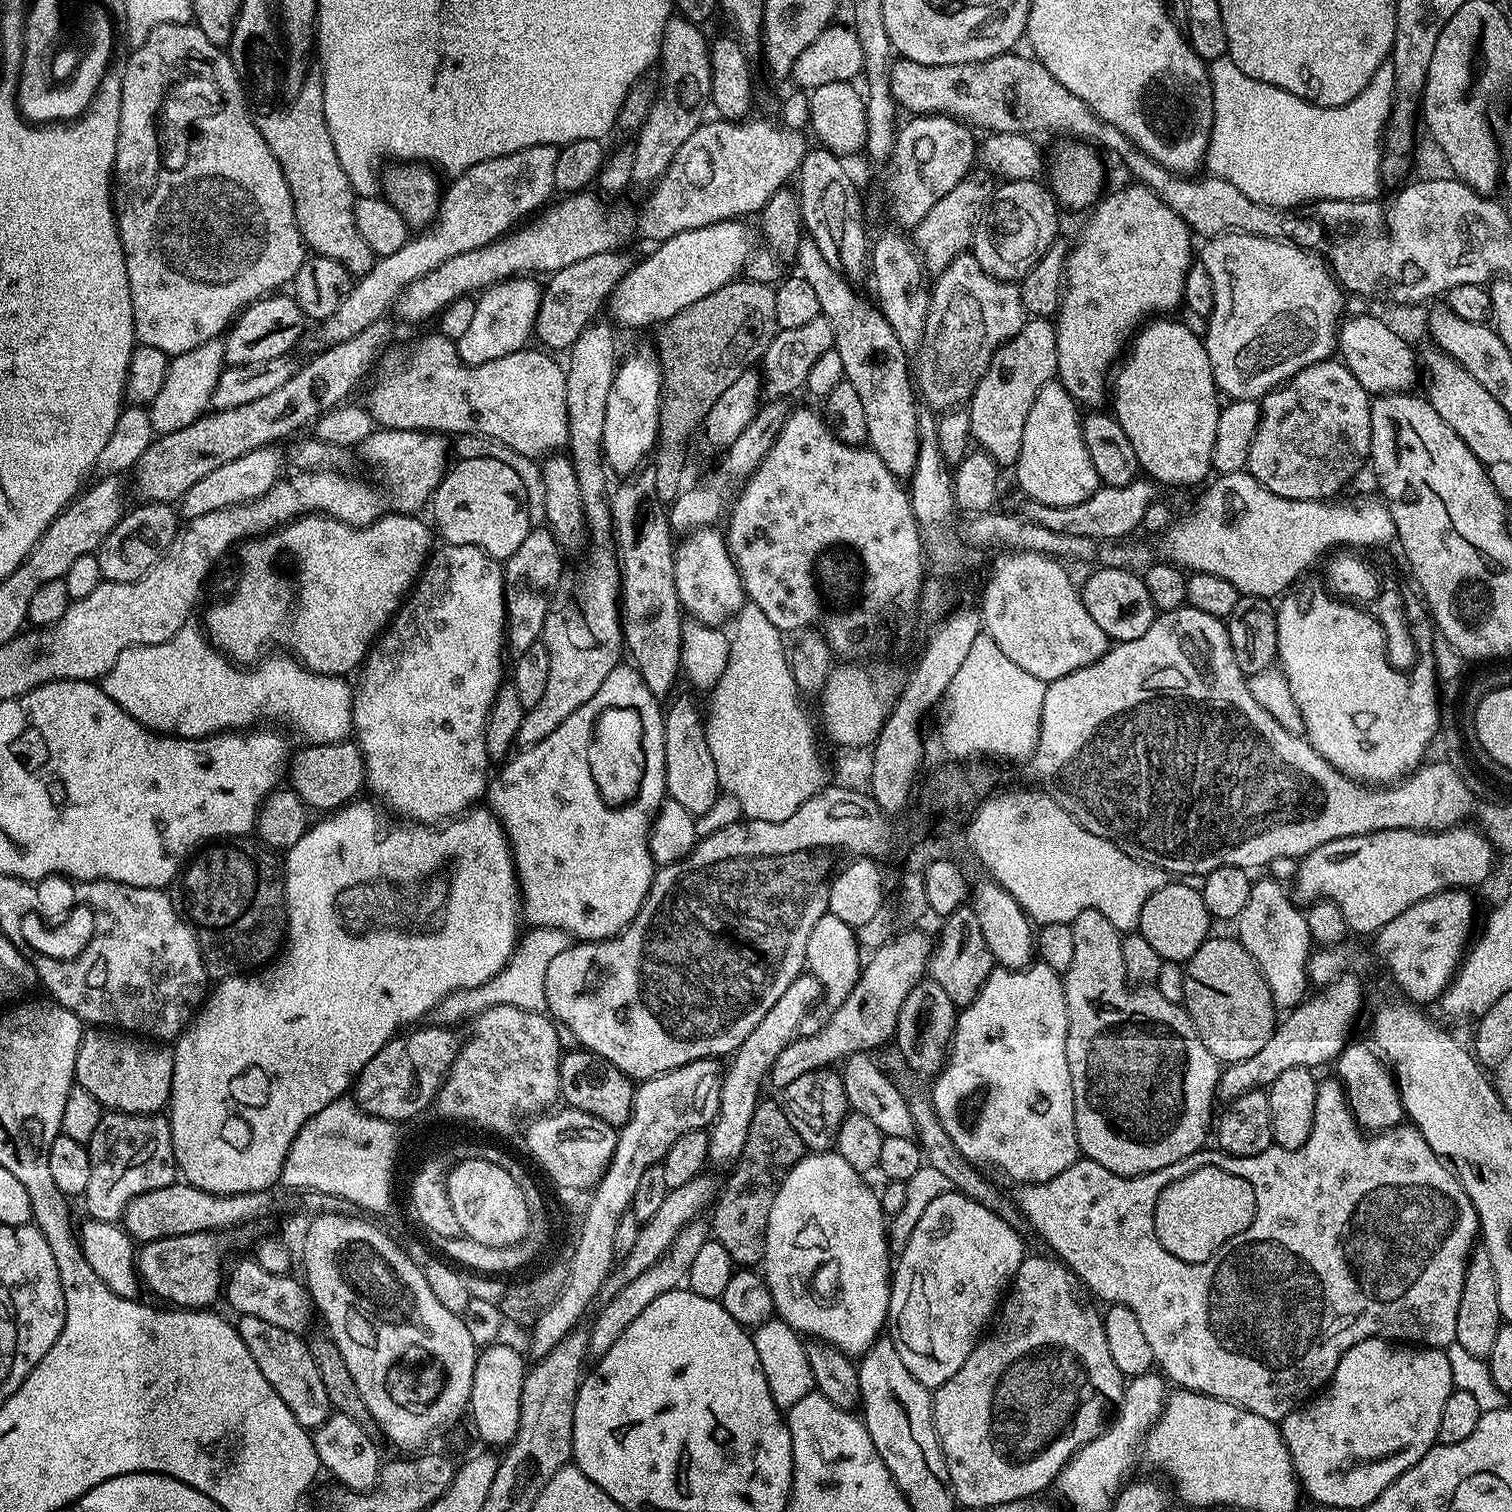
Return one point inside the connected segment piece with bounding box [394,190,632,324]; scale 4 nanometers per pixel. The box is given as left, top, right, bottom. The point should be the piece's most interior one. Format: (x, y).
(581, 225)

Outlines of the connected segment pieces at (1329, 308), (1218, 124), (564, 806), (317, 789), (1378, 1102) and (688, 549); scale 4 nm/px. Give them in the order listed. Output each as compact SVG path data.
M1223 232L1221 236L1213 236L1203 241L1204 249L1199 249L1199 263L1206 266L1206 274L1210 274L1210 282L1214 282L1214 310L1208 315L1208 332L1202 337L1204 349L1210 358L1210 366L1214 374L1214 382L1217 389L1229 401L1234 400L1255 400L1259 401L1268 392L1273 392L1279 388L1285 380L1288 380L1298 370L1306 366L1314 366L1318 362L1329 359L1338 348L1338 329L1342 323L1340 311L1344 308L1345 293L1336 282L1336 277L1332 274L1332 269L1319 255L1313 254L1296 244L1290 244L1283 240L1271 240L1266 236L1250 234L1249 232Z
M1229 56L1211 61L1208 73L1212 83L1212 133L1208 139L1208 155L1206 157L1206 168L1209 173L1223 180L1229 180L1246 198L1250 198L1259 204L1265 204L1271 208L1298 208L1313 200L1375 200L1381 194L1380 184L1380 157L1382 155L1382 133L1385 124L1388 123L1388 115L1392 113L1392 101L1396 98L1396 79L1391 63L1386 62L1372 75L1372 81L1358 94L1358 98L1351 100L1349 104L1343 104L1337 108L1319 108L1317 104L1308 104L1302 98L1282 90L1278 86L1270 86L1266 82L1258 82L1258 78L1250 78L1234 66Z
M621 662L614 670L610 670L606 682L598 686L598 694L594 694L594 698L590 698L586 706L578 706L578 710L574 710L574 714L570 714L570 718L566 718L566 722L562 722L562 726L558 726L554 734L542 738L542 742L517 751L489 783L486 804L508 835L508 844L512 847L512 863L516 865L516 878L520 882L522 916L529 925L537 928L561 928L569 937L580 942L608 940L617 936L640 913L640 907L652 885L652 877L658 871L657 865L652 863L652 822L656 819L656 813L664 803L668 790L664 757L664 712L660 704L658 697L650 694L646 682L642 682L640 671L631 663Z
M347 739L329 744L308 744L304 748L297 756L295 753L287 769L286 780L292 791L300 795L309 809L321 808L321 813L328 814L337 808L343 808L361 795L366 777L359 744Z
M1345 1043L1344 1049L1334 1061L1335 1079L1344 1088L1344 1095L1348 1097L1348 1106L1352 1110L1361 1129L1369 1133L1385 1131L1395 1128L1405 1119L1404 1107L1400 1104L1400 1089L1396 1087L1395 1079L1380 1059L1380 1053L1375 1048L1364 1044Z
M709 526L698 528L691 533L685 540L683 546L675 547L676 561L674 562L674 582L678 590L680 607L689 617L699 620L706 625L723 625L723 620L731 621L746 603L746 593L744 582L740 577L740 571L736 568L736 562L732 559L728 542L723 531L719 532L719 527Z

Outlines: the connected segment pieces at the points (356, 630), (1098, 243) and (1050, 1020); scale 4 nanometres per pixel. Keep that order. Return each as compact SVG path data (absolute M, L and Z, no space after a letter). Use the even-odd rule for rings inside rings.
M309 514L259 538L243 541L238 548L240 581L229 600L218 601L205 614L203 631L213 648L240 666L255 665L272 650L267 648L277 644L277 649L291 654L312 672L343 677L355 673L428 562L432 536L420 518L416 514L389 514L372 524L357 526L332 516Z
M1132 182L1129 185L1117 192L1109 191L1087 213L1088 221L1080 232L1080 241L1068 260L1066 256L1066 283L1054 317L1058 342L1056 374L1058 383L1080 406L1100 406L1103 400L1105 403L1110 392L1110 373L1117 363L1116 355L1125 351L1130 337L1149 318L1175 313L1181 307L1184 279L1194 262L1194 233L1186 221L1144 184Z
M1033 962L1027 968L1002 968L993 967L990 978L986 978L986 982L982 986L982 990L978 994L978 998L974 998L974 1002L963 1005L962 1011L956 1017L956 1033L952 1036L952 1047L950 1055L943 1068L940 1069L938 1075L931 1081L932 1090L930 1089L930 1097L932 1105L936 1110L945 1130L950 1136L950 1141L954 1142L954 1146L963 1154L965 1159L972 1162L976 1166L989 1164L992 1168L1001 1168L1006 1175L1012 1180L1017 1180L1017 1185L1025 1184L1041 1184L1050 1178L1054 1178L1058 1174L1062 1174L1062 1170L1066 1170L1075 1160L1081 1159L1082 1153L1078 1146L1078 1134L1076 1133L1076 1123L1074 1122L1074 1090L1072 1089L1072 1079L1070 1078L1070 1066L1066 1066L1066 1034L1068 1033L1068 1015L1066 1014L1066 994L1064 993L1064 982L1061 973L1056 972L1048 964L1043 962Z

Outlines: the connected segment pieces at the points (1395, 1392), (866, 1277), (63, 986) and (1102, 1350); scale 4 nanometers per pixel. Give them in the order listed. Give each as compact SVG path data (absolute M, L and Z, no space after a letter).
M1379 1338L1363 1340L1350 1346L1350 1350L1346 1350L1346 1354L1342 1354L1332 1379L1326 1385L1326 1391L1309 1399L1303 1406L1295 1408L1278 1424L1282 1438L1288 1447L1290 1458L1294 1462L1296 1479L1300 1481L1301 1489L1306 1493L1307 1499L1309 1496L1310 1499L1317 1500L1317 1505L1334 1506L1337 1510L1344 1510L1344 1508L1362 1510L1367 1504L1374 1502L1374 1498L1378 1498L1378 1494L1382 1494L1382 1490L1386 1490L1386 1486L1390 1486L1390 1482L1394 1482L1394 1478L1398 1478L1398 1474L1410 1470L1410 1466L1414 1466L1414 1462L1418 1462L1418 1458L1422 1458L1431 1450L1433 1444L1437 1443L1436 1435L1438 1434L1438 1422L1442 1419L1442 1406L1446 1406L1446 1398L1450 1398L1452 1391L1454 1389L1447 1351L1423 1346L1401 1346L1399 1343Z
M835 1150L803 1156L786 1174L774 1206L770 1206L762 1261L763 1282L772 1295L775 1315L805 1337L831 1344L853 1358L869 1352L872 1343L881 1339L880 1331L885 1331L890 1320L888 1307L892 1297L886 1217L877 1189L864 1180L867 1179L862 1173Z
M113 880L80 882L78 898L96 904L96 938L90 948L70 964L46 960L48 966L36 972L37 981L42 988L44 984L49 992L45 993L55 1003L73 1012L85 1025L107 1026L156 1042L175 1041L203 1005L210 977L204 966L202 945L197 933L182 915L181 909L172 905L168 894L158 888L126 886Z
M1025 1255L1016 1271L1015 1280L1011 1281L1010 1291L1003 1297L998 1309L998 1319L995 1321L996 1329L994 1329L994 1324L991 1331L972 1349L966 1362L962 1362L962 1370L958 1370L958 1374L954 1374L954 1378L950 1378L942 1387L932 1392L934 1426L938 1434L938 1442L942 1446L942 1454L946 1458L946 1470L952 1483L952 1495L959 1507L961 1504L964 1508L986 1510L990 1506L1039 1497L1036 1495L1043 1488L1051 1489L1055 1485L1057 1476L1068 1465L1070 1457L1079 1448L1086 1446L1095 1436L1100 1435L1110 1413L1122 1402L1124 1397L1126 1377L1118 1370L1118 1366L1114 1366L1114 1358L1110 1358L1110 1346L1106 1346L1106 1334L1101 1313L1087 1308L1080 1301L1080 1296L1076 1293L1078 1281L1072 1275L1072 1271L1059 1259L1053 1258L1051 1255L1048 1256Z

